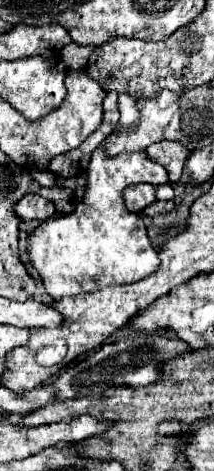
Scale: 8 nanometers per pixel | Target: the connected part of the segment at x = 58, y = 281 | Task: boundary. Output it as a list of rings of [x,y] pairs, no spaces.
[[[97,149],[87,169],[87,191],[83,203],[79,203],[69,215],[43,221],[29,235],[29,261],[39,271],[45,291],[55,301],[79,295],[79,289],[97,290],[97,279],[129,284],[157,271],[161,261],[149,243],[143,219],[127,211],[123,205],[123,189],[137,183],[149,183],[155,187],[165,185],[169,183],[167,171],[159,163],[151,161],[145,151],[107,157]]]

